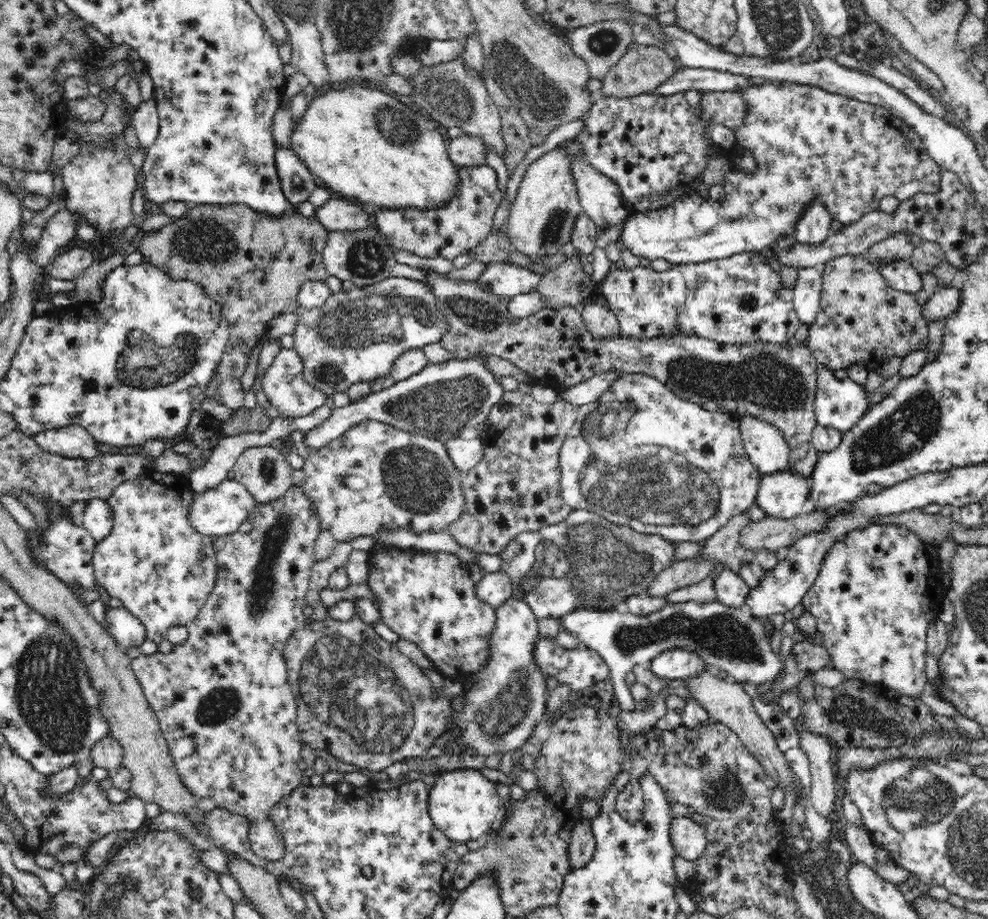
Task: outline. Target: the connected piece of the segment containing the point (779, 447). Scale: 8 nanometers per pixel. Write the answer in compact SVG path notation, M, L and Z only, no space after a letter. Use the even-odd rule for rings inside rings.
M752 416L738 418L748 458L762 477L789 470L789 448L774 425Z

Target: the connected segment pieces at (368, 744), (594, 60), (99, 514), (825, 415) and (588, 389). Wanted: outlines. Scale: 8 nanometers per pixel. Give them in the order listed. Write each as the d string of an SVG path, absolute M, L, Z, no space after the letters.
M357 615L346 621L326 618L303 625L292 633L292 636L284 646L284 650L282 650L282 654L288 669L287 684L295 696L295 702L299 710L297 723L303 744L308 744L313 749L325 749L337 759L348 764L356 764L360 768L370 769L371 772L380 772L380 770L384 770L394 762L404 759L416 758L417 756L423 757L428 752L428 749L432 748L436 738L448 730L448 720L452 720L452 714L454 714L450 700L460 695L463 690L461 681L444 678L443 688L437 694L435 688L432 687L430 679L422 673L422 668L416 666L410 658L400 653L396 643L384 641L374 631L372 625L364 622Z
M602 20L570 31L569 44L587 64L591 78L603 79L630 48L632 24L624 20Z
M105 499L87 501L83 511L83 527L96 542L106 538L113 529L113 512Z
M819 364L817 378L813 405L817 424L842 433L849 431L865 416L870 394L867 394L864 385L856 384L850 378L839 380L828 366Z
M604 372L604 374L566 388L565 391L561 392L562 399L578 407L592 403L599 400L620 376L620 372Z

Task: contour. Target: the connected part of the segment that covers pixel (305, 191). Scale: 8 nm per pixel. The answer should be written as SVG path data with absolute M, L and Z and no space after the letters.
M276 144L275 163L284 196L294 205L308 200L317 187L316 177L304 161L290 148Z

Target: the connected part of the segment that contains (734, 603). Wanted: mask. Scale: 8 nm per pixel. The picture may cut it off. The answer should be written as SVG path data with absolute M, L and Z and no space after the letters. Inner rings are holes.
M724 568L713 579L716 600L730 608L740 608L746 604L746 598L750 595L750 587L738 573Z

